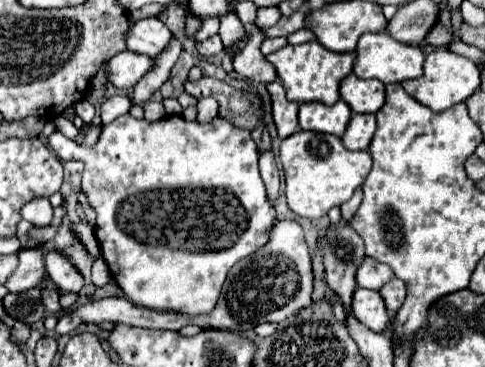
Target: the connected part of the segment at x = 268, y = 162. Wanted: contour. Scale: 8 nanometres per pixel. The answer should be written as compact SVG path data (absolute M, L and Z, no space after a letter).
M271 147L261 153L261 157L259 157L259 169L261 169L261 177L263 177L265 187L267 187L269 201L275 201L277 191L279 191L279 173L277 173L275 155L273 155Z

